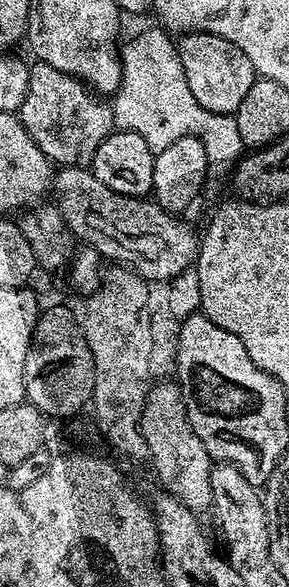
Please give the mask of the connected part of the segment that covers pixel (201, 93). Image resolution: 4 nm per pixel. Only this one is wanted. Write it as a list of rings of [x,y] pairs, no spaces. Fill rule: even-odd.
[[[198,31],[182,34],[177,46],[186,82],[201,107],[213,113],[235,114],[237,107],[241,107],[241,99],[245,99],[249,87],[253,87],[257,80],[253,63],[245,55],[245,51],[229,43],[229,39]]]

